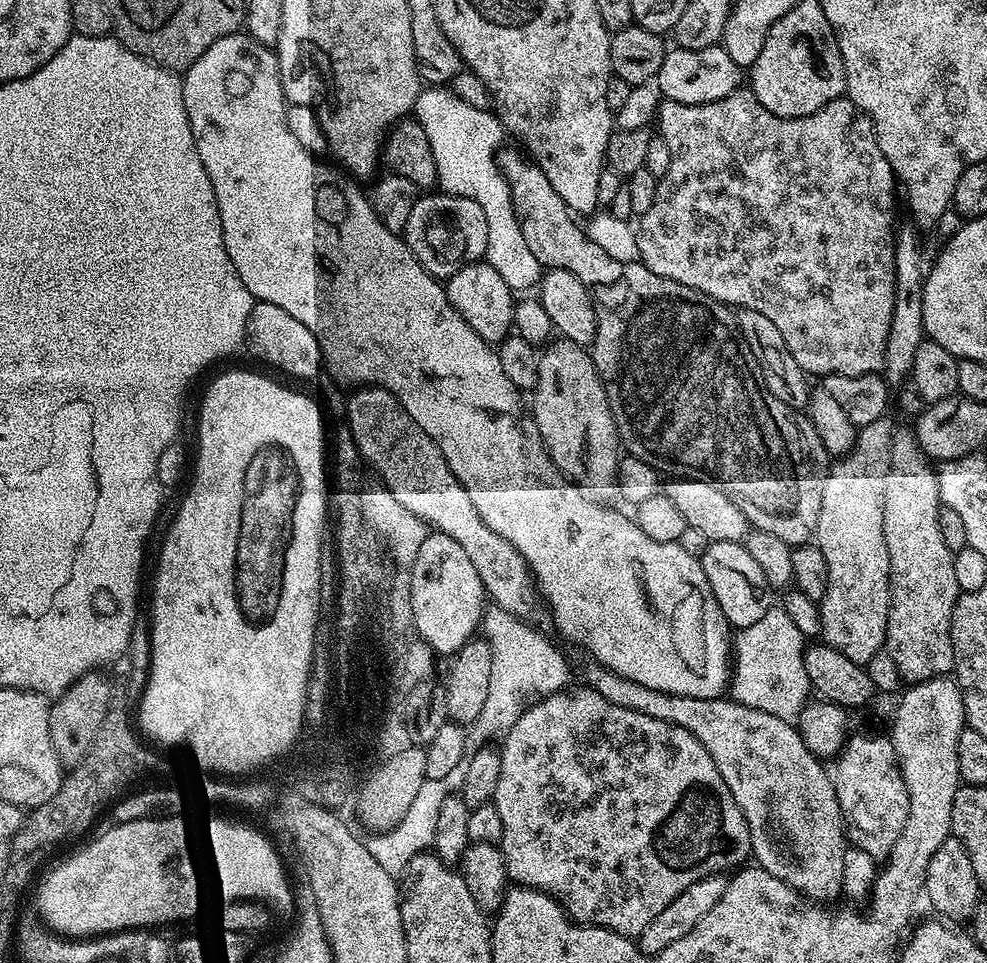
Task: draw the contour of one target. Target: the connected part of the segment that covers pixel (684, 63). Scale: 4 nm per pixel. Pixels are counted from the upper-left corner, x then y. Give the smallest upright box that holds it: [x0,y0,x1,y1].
[654,44,742,104]

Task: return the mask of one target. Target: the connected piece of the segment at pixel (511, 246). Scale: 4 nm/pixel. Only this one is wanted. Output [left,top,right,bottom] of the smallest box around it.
[414,86,542,290]

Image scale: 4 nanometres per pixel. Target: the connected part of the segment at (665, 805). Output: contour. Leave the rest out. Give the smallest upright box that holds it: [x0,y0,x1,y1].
[491,686,752,938]

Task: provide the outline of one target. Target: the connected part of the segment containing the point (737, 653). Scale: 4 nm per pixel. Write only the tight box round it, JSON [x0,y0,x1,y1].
[730,606,810,722]

